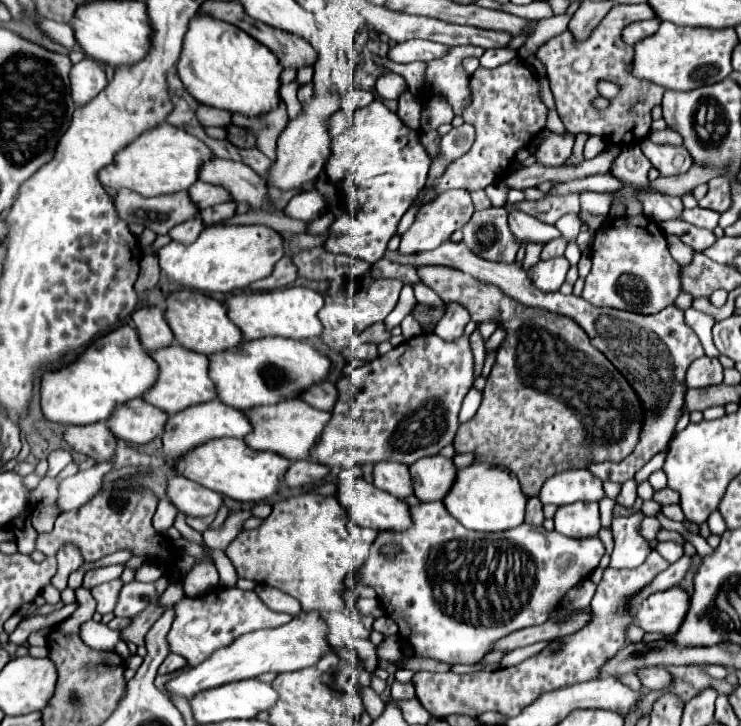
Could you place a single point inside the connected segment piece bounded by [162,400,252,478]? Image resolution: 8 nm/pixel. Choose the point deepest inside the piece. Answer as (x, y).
(185, 431)

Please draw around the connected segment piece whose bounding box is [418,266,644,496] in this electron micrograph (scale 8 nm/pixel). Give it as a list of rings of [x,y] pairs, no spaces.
[[[420,266],[418,268],[418,276],[422,282],[426,282],[426,286],[430,286],[444,302],[448,300],[458,300],[460,304],[466,304],[468,312],[472,314],[472,320],[474,322],[484,322],[488,318],[500,318],[500,324],[508,330],[504,342],[498,346],[498,354],[496,354],[496,364],[486,380],[486,388],[484,388],[484,398],[482,398],[482,404],[478,408],[478,412],[474,414],[472,420],[460,424],[458,432],[456,432],[456,438],[454,438],[454,448],[456,448],[456,454],[474,454],[476,460],[480,462],[486,462],[486,464],[492,464],[492,466],[504,466],[508,468],[510,472],[514,472],[522,484],[522,492],[526,496],[538,496],[542,484],[546,482],[546,478],[558,474],[558,472],[564,472],[564,470],[572,470],[572,468],[586,468],[594,462],[620,462],[624,460],[628,454],[634,452],[638,440],[640,440],[640,432],[642,432],[642,426],[644,426],[644,408],[642,408],[642,402],[638,398],[638,394],[634,392],[634,388],[630,386],[630,382],[614,368],[614,364],[600,352],[596,350],[590,342],[588,342],[588,336],[586,332],[570,318],[566,316],[560,316],[560,314],[552,314],[548,310],[542,310],[542,308],[528,308],[524,304],[518,304],[516,300],[510,300],[508,296],[504,296],[498,288],[494,288],[492,284],[482,284],[478,280],[474,280],[470,274],[464,274],[456,268],[448,268],[448,266]]]

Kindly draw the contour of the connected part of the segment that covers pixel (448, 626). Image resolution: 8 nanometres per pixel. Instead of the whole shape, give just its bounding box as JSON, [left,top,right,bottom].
[358,502,604,664]

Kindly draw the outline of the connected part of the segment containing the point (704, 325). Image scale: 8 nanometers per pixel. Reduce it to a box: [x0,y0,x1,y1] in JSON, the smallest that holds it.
[684,308,720,358]

